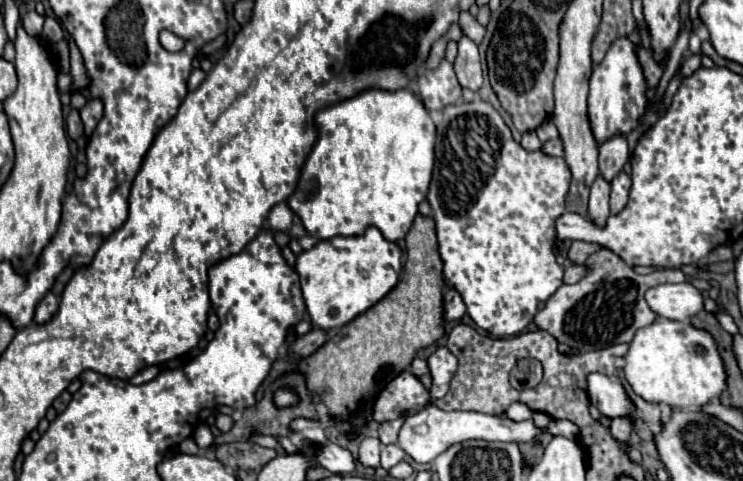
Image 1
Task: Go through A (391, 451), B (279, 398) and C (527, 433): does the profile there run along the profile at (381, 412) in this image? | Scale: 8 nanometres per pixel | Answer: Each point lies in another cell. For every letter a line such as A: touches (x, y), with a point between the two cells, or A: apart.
A: apart
B: apart
C: touches (418, 410)

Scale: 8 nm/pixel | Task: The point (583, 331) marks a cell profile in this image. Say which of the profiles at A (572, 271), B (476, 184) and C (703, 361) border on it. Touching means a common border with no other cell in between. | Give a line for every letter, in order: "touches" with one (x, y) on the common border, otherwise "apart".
A: touches (579, 279)
B: touches (554, 292)
C: touches (642, 328)

